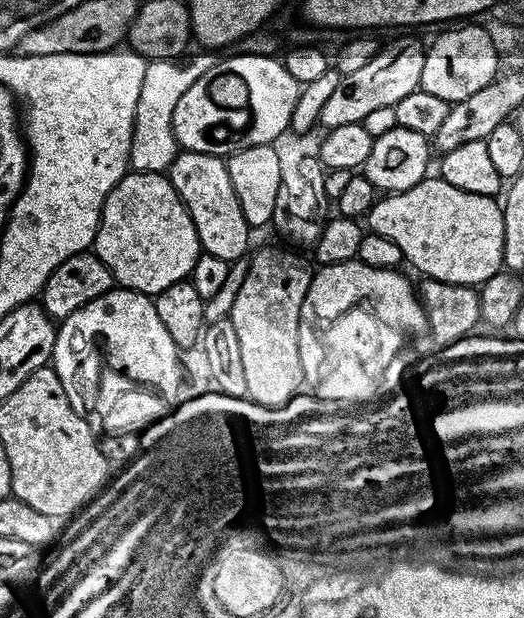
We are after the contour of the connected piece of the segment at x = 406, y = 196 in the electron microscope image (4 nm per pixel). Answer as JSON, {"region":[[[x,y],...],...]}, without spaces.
{"region":[[[427,176],[408,191],[375,200],[364,221],[369,232],[392,239],[392,243],[400,247],[403,258],[411,261],[423,278],[481,287],[503,268],[501,204],[493,197],[460,191],[460,187],[452,187],[452,183],[443,181],[441,176]]]}

